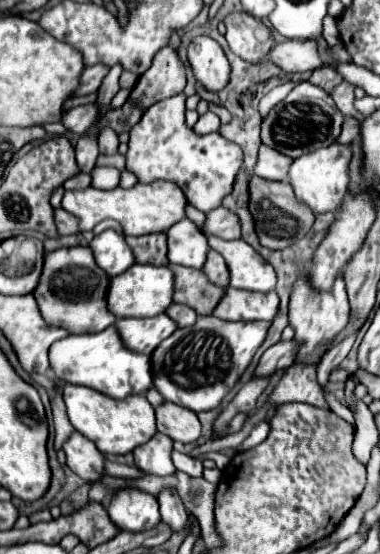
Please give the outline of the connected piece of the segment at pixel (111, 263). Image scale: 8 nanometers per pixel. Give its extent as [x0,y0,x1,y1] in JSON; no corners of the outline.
[90,230,134,276]

